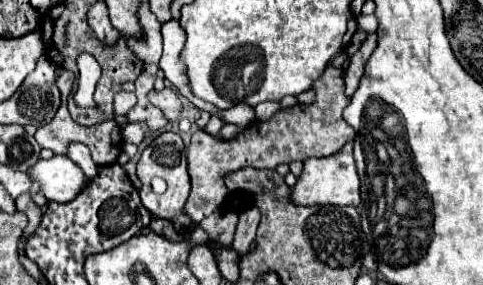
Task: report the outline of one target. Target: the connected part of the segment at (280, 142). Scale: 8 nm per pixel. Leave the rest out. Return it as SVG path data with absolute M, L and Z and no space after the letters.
M326 67L324 75L312 85L316 91L316 103L306 105L306 111L300 105L278 111L270 121L254 121L246 127L246 133L236 139L224 141L212 137L204 131L196 131L192 135L192 143L186 151L188 173L192 181L190 197L184 205L184 211L190 215L194 223L206 219L228 195L222 175L228 171L236 171L242 167L256 169L276 169L280 163L304 161L308 157L328 157L336 153L344 143L354 139L354 129L342 119L342 109L350 99L344 97L344 75L342 69Z

